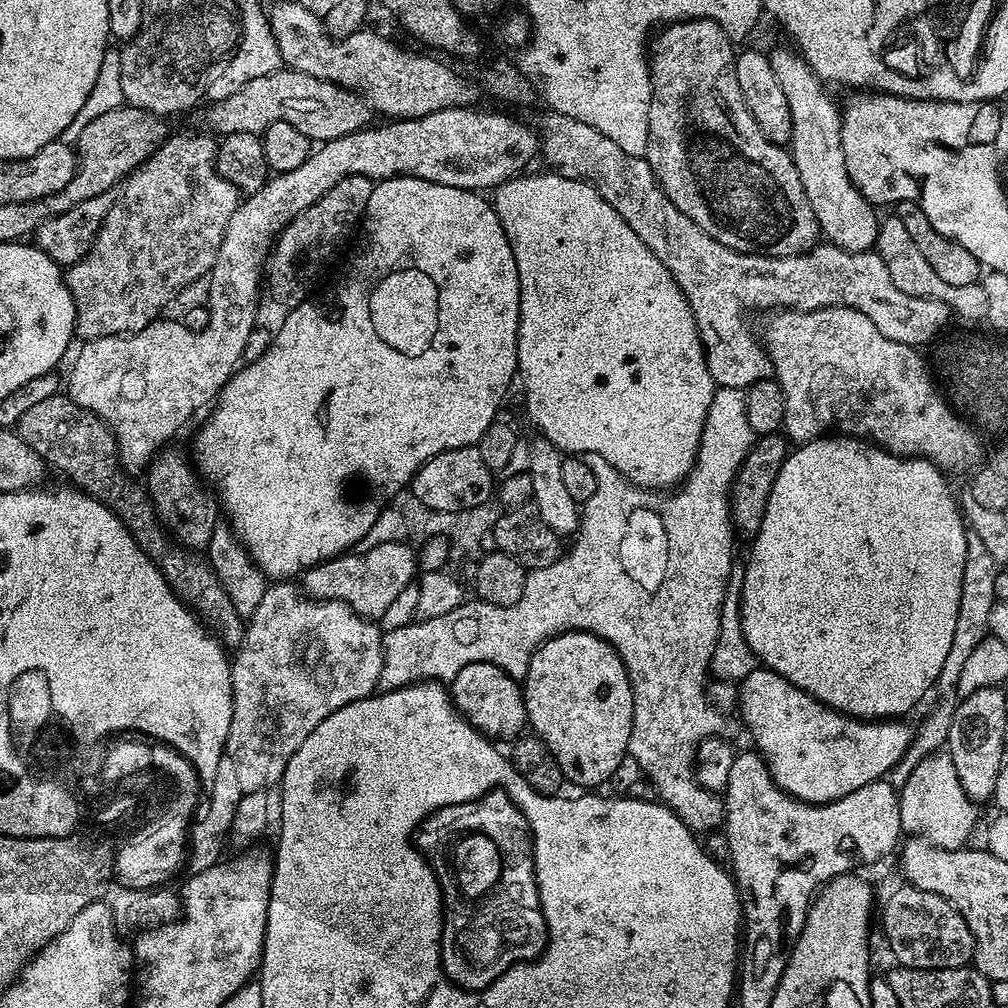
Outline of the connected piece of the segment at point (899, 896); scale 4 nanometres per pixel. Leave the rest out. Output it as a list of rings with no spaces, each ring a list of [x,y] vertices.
[[[905,883],[882,906],[884,936],[897,965],[922,970],[962,968],[973,959],[976,943],[966,918],[948,900]]]

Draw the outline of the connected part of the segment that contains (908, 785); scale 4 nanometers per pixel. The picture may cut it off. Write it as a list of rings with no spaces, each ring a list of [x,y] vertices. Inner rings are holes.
[[[946,750],[927,756],[911,771],[898,790],[903,833],[927,840],[942,849],[965,847],[977,827],[975,801],[962,790],[953,759]]]

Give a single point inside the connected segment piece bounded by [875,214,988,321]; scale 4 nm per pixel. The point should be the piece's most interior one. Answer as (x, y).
(909, 271)

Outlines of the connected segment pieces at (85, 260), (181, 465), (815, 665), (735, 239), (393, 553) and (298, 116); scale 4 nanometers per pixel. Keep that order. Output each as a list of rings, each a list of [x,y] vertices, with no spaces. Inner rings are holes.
[[[207,131],[204,132],[169,135],[144,163],[129,172],[119,185],[120,197],[117,195],[113,199],[112,208],[106,214],[90,250],[67,269],[66,283],[76,307],[75,335],[79,339],[81,336],[81,341],[141,332],[157,314],[163,313],[160,311],[187,284],[202,279],[204,275],[205,279],[215,269],[224,231],[240,207],[242,196],[218,174],[217,141]]]
[[[170,447],[157,451],[146,469],[148,497],[156,508],[156,516],[176,543],[189,550],[207,549],[210,534],[214,534],[218,523],[217,499],[198,475],[189,453]]]
[[[829,434],[819,440],[810,440],[806,444],[793,447],[789,451],[788,457],[784,460],[784,465],[778,470],[778,478],[774,478],[774,486],[770,490],[770,498],[766,502],[762,526],[754,533],[753,540],[756,541],[752,544],[752,553],[749,554],[748,565],[744,568],[744,585],[738,589],[738,595],[741,598],[741,630],[744,632],[746,642],[749,643],[750,650],[762,662],[763,667],[778,673],[779,676],[786,678],[794,686],[806,690],[806,694],[810,694],[814,699],[822,701],[826,707],[835,708],[837,712],[843,712],[845,716],[857,720],[875,720],[879,722],[889,718],[907,717],[907,712],[927,692],[931,693],[933,691],[938,674],[942,674],[946,654],[950,654],[950,642],[954,642],[954,626],[958,626],[958,602],[962,602],[962,570],[966,570],[966,538],[969,534],[957,497],[954,492],[948,489],[944,476],[945,473],[928,460],[893,456],[892,453],[884,451],[879,446],[873,446],[871,443],[843,434]]]
[[[678,20],[659,29],[647,53],[652,79],[647,162],[670,202],[722,246],[761,256],[810,252],[821,239],[820,223],[810,210],[810,198],[802,190],[791,151],[766,139],[746,110],[738,86],[736,54],[733,41],[712,20]]]
[[[382,542],[367,550],[352,550],[347,554],[323,560],[302,573],[302,588],[311,599],[337,600],[365,618],[377,618],[392,608],[392,603],[418,576],[418,556],[408,542]]]
[[[287,66],[281,67],[279,72],[254,78],[254,82],[246,82],[238,91],[230,94],[230,98],[212,100],[209,105],[204,112],[204,120],[213,133],[262,134],[266,126],[274,122],[290,122],[294,130],[302,130],[302,134],[306,134],[313,142],[333,140],[359,132],[360,129],[369,127],[371,120],[368,119],[374,116],[368,101],[352,89],[329,80],[314,78],[310,74],[296,72]]]

